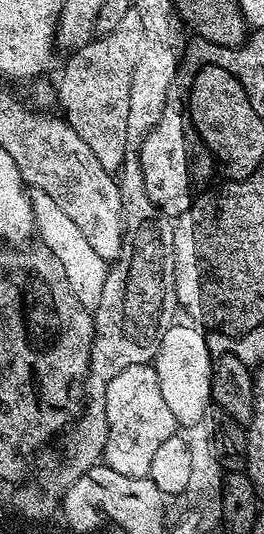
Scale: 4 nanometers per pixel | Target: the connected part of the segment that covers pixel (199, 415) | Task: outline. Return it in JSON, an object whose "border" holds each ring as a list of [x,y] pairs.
{"border":[[[173,323],[165,331],[161,339],[161,347],[157,351],[153,362],[157,371],[157,379],[161,383],[161,396],[165,398],[165,403],[169,406],[169,411],[173,411],[173,419],[176,426],[195,425],[204,420],[208,409],[212,408],[211,400],[211,363],[213,360],[213,351],[207,345],[208,334],[202,328],[194,324],[179,325]]]}

